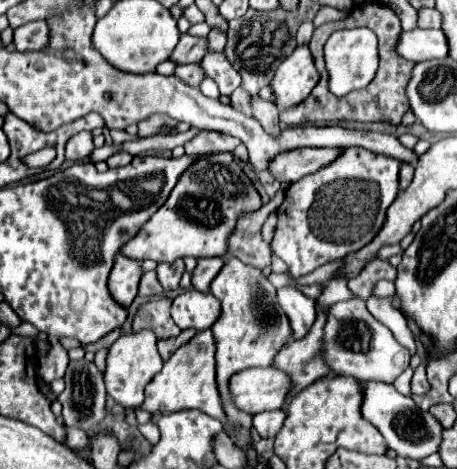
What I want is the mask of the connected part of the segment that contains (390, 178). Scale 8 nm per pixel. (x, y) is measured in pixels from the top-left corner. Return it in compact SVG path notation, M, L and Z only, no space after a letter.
M350 147L340 159L328 165L328 169L320 169L320 173L312 173L292 183L286 189L286 203L282 203L282 209L286 207L286 217L278 217L278 227L270 241L272 253L278 255L288 265L292 277L302 277L312 273L316 267L324 263L360 251L378 235L378 231L384 225L386 211L398 195L398 169L400 161L394 157L378 155L368 149Z

